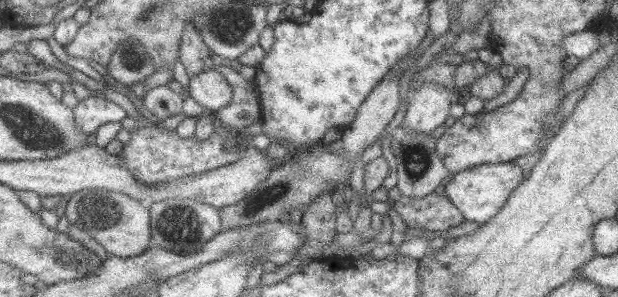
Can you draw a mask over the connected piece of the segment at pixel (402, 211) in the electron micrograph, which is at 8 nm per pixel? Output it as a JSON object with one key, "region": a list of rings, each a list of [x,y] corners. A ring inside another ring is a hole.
{"region":[[[441,190],[419,200],[400,197],[393,210],[408,228],[424,228],[431,232],[447,232],[464,221],[463,215],[453,207]]]}

